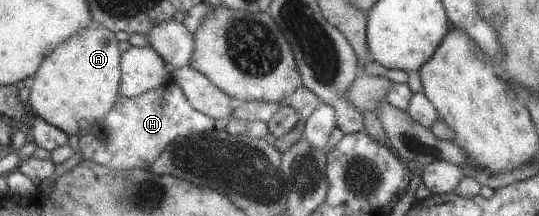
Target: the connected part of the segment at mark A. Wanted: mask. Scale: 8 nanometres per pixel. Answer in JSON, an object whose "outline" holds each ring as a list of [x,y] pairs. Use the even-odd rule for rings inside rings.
{"outline":[[[92,23],[56,46],[33,76],[34,83],[26,101],[29,109],[68,136],[79,137],[92,130],[118,100],[122,56],[118,43],[114,31]]]}

